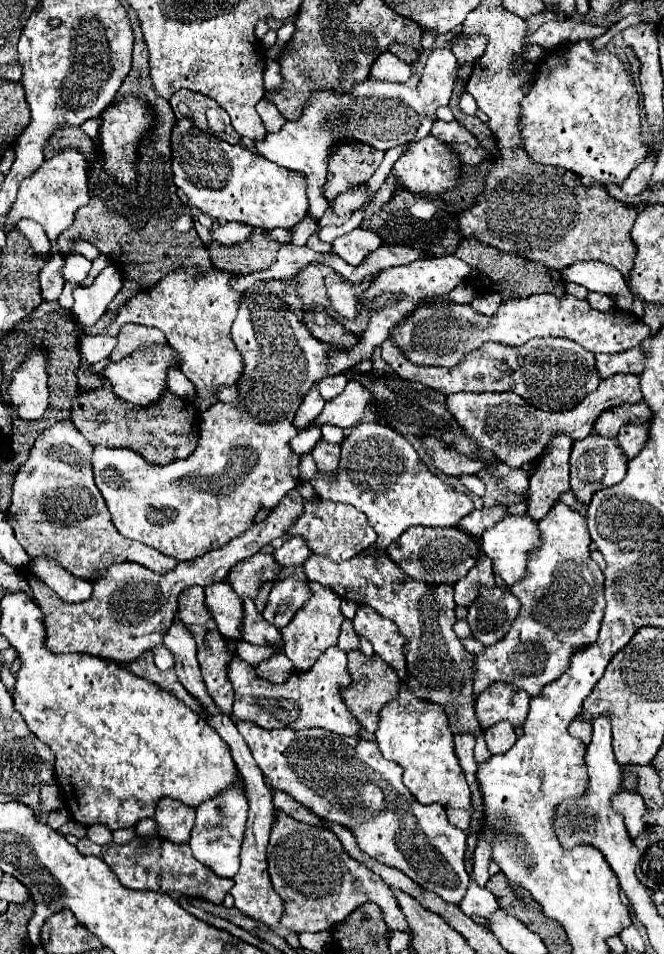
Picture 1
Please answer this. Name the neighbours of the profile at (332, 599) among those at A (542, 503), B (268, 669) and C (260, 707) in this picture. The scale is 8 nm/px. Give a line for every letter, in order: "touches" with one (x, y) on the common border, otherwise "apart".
A: apart
B: touches (289, 658)
C: touches (315, 661)

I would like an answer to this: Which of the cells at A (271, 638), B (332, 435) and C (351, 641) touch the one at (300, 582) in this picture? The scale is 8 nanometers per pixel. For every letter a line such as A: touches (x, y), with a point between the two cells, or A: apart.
A: touches (270, 622)
B: apart
C: apart

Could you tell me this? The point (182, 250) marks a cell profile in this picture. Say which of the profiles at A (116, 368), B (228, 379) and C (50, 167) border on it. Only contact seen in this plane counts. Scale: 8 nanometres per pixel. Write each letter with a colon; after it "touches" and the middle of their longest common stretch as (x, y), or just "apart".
A: apart
B: touches (178, 270)
C: touches (80, 206)

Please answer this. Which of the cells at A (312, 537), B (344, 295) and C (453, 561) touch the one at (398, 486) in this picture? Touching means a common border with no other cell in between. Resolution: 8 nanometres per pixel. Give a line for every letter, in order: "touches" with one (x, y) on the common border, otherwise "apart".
A: touches (359, 510)
B: apart
C: touches (418, 526)

